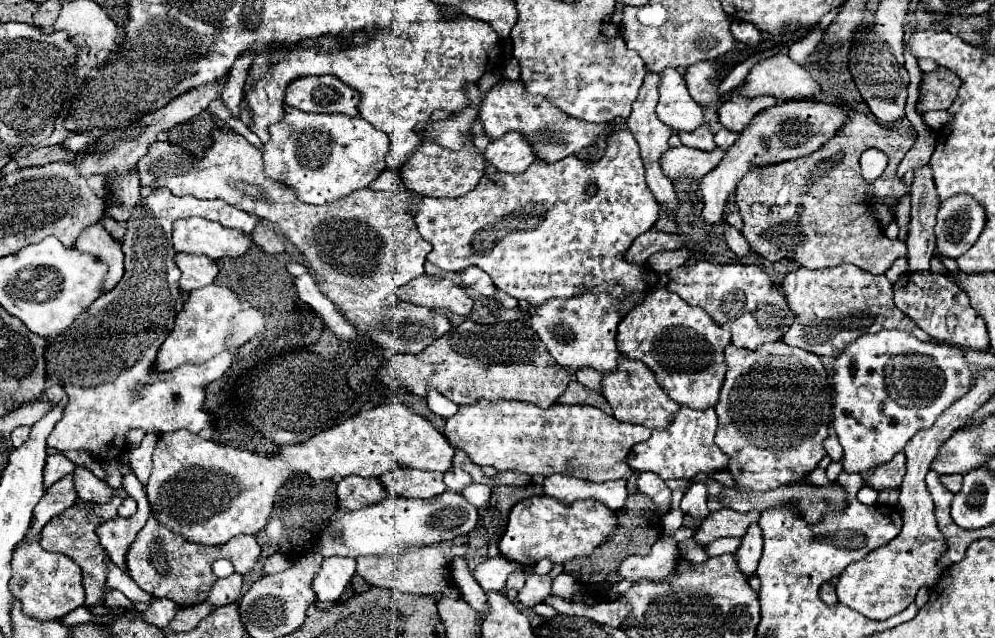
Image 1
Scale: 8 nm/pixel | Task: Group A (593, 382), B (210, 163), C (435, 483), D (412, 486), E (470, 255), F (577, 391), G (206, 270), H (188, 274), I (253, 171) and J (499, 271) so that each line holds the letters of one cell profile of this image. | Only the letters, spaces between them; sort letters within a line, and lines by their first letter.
A
B I
C D
E J
F
G H

